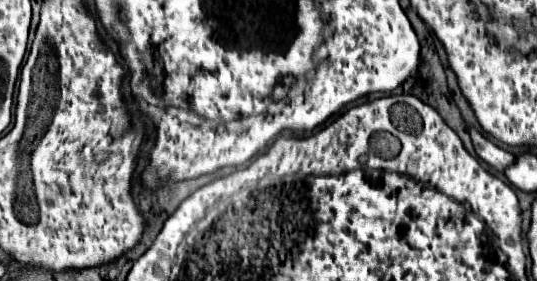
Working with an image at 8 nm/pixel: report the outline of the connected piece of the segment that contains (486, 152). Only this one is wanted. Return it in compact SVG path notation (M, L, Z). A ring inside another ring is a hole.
M471 129L471 139L473 139L473 147L475 147L475 153L487 163L491 165L493 169L497 171L505 171L509 167L509 163L515 161L515 157L511 153L507 153L505 149L497 147L495 143L491 143L487 137L483 137L479 131Z

